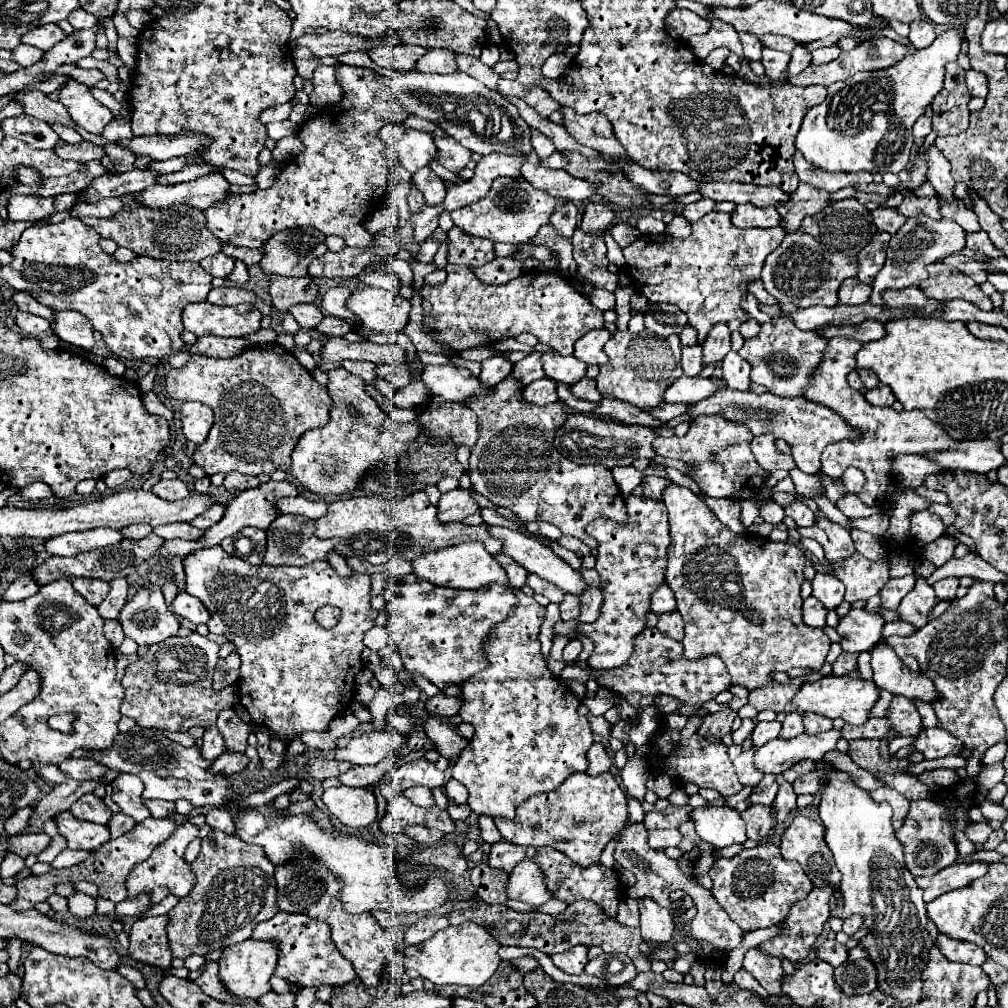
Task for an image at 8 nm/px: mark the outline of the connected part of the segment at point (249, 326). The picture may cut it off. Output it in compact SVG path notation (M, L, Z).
M201 302L183 310L185 330L197 336L249 336L261 330L261 318L263 314L251 304L215 306Z

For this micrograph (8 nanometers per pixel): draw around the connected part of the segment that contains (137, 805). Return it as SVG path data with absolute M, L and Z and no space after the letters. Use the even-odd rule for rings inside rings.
M119 774L111 786L113 786L111 798L121 808L121 812L125 812L127 816L131 816L137 822L151 816L141 802L143 782L135 774Z

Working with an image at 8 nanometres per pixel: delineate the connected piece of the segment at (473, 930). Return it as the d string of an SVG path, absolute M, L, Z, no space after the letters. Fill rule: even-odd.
M465 922L461 926L449 926L445 930L439 930L433 938L413 944L405 948L405 968L417 970L421 978L431 980L435 986L471 986L477 988L485 984L493 972L497 970L501 958L499 958L501 944L497 938L483 926Z

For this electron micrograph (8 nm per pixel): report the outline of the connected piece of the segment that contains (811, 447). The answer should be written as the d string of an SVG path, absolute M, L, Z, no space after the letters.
M721 390L721 392L713 394L711 398L691 404L687 414L691 418L703 416L703 414L705 416L719 414L733 422L745 424L753 432L753 436L771 432L791 446L791 454L793 454L793 460L797 462L797 468L807 474L817 474L821 470L819 458L827 444L857 436L857 432L851 426L847 426L845 420L841 416L837 416L833 410L813 404L813 402L807 402L801 396L799 398L783 398L783 396L775 396L771 392L753 394L753 392L739 392L739 390Z

